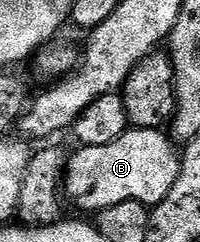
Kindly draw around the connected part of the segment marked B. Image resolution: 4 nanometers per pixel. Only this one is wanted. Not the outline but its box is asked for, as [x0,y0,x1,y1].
[63,127,181,214]

